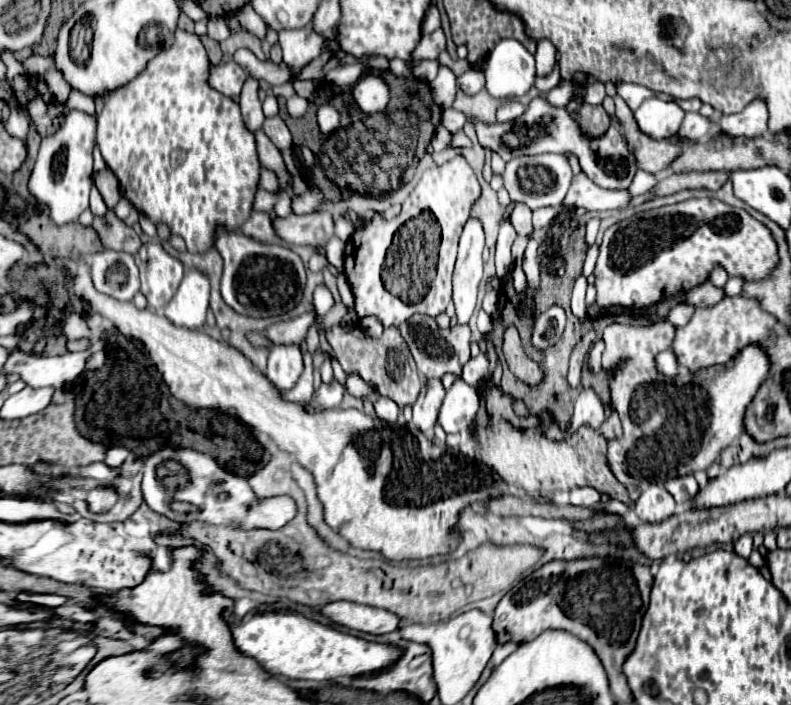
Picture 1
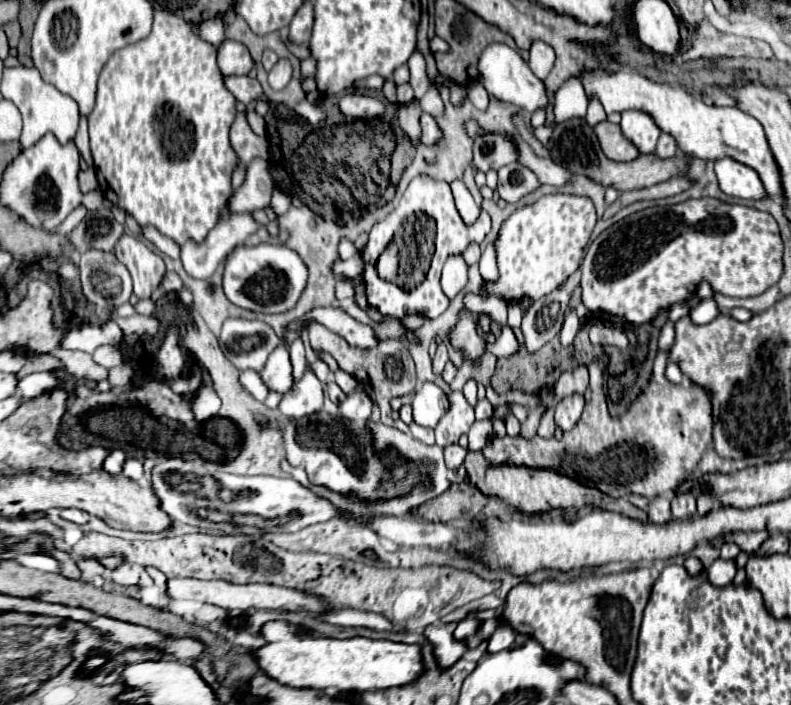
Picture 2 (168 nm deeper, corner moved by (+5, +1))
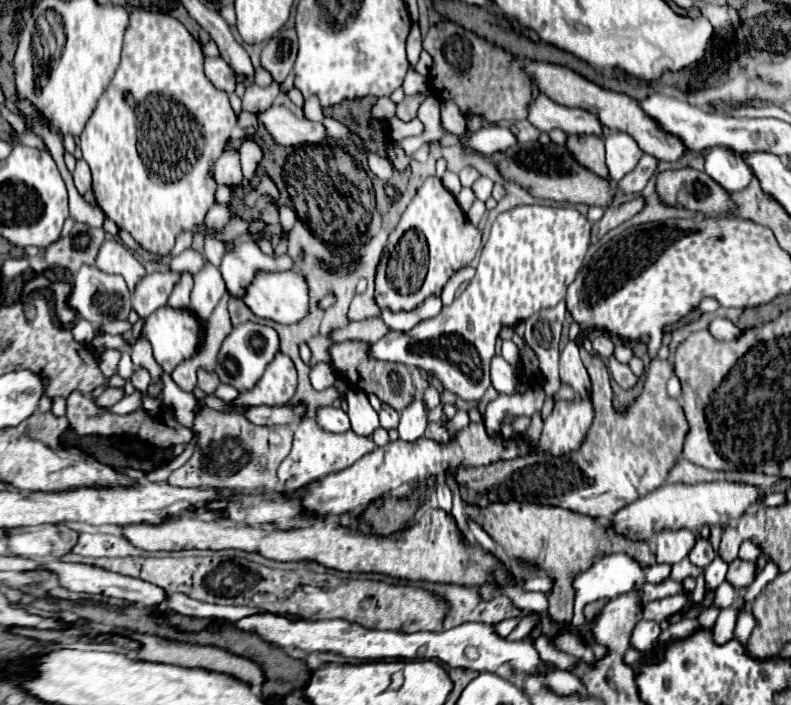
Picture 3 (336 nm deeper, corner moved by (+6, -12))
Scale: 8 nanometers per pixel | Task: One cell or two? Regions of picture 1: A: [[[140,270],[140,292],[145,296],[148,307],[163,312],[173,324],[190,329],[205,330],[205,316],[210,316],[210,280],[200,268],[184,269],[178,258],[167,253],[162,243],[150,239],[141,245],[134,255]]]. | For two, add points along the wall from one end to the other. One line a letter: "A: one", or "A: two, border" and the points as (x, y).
A: two, border (185, 270), (178, 287), (172, 298), (164, 306), (163, 311)

